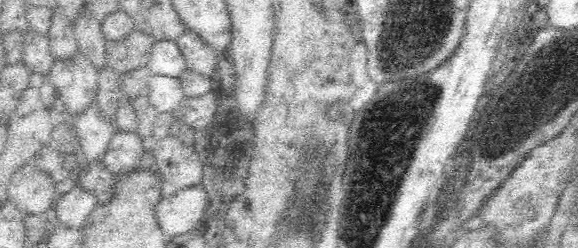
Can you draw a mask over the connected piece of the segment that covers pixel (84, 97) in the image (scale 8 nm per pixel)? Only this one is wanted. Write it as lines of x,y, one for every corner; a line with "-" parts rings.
76,56
70,62
56,62
52,66
50,80
58,92
58,96
64,100
70,114
80,116
96,96
96,70
84,56

